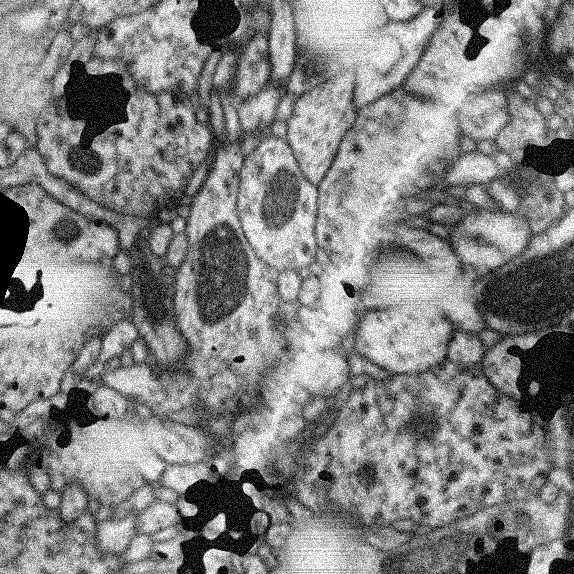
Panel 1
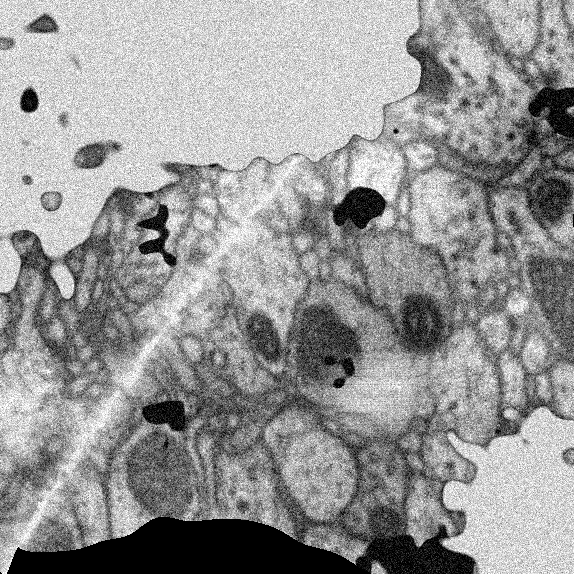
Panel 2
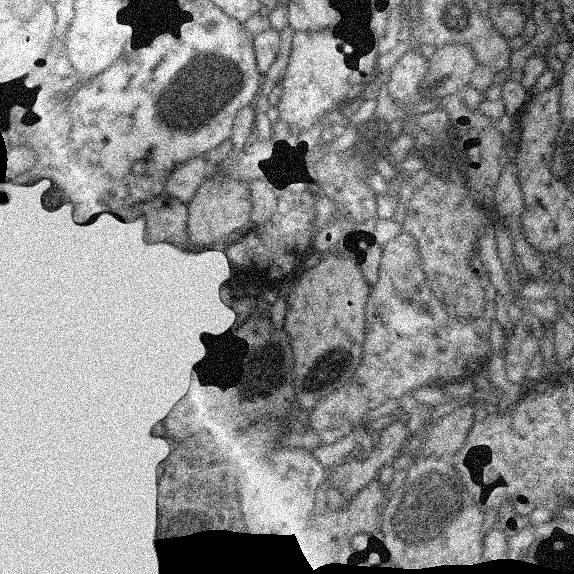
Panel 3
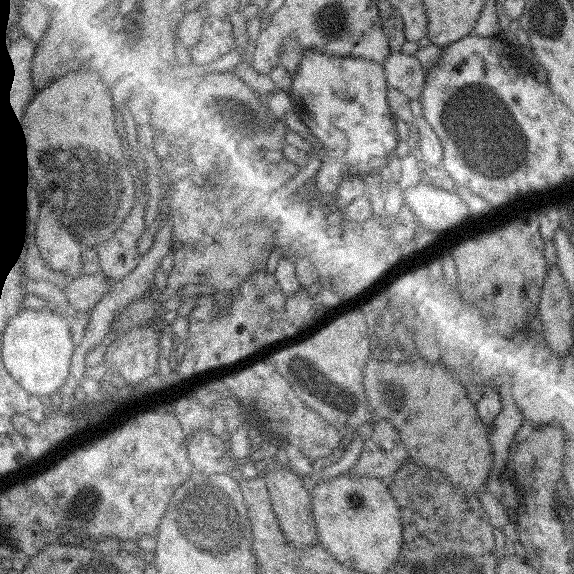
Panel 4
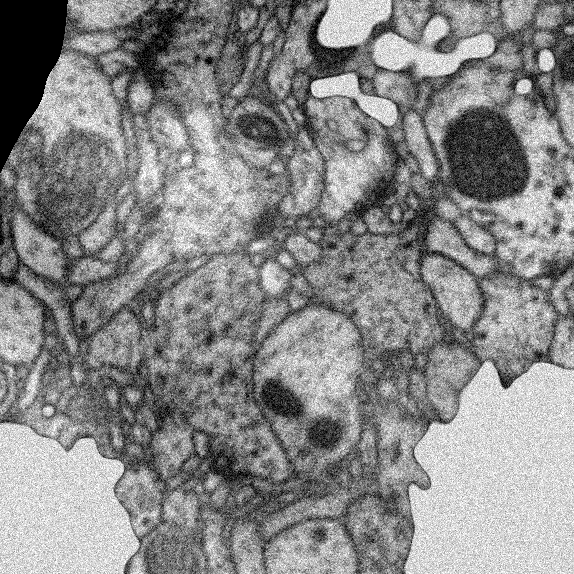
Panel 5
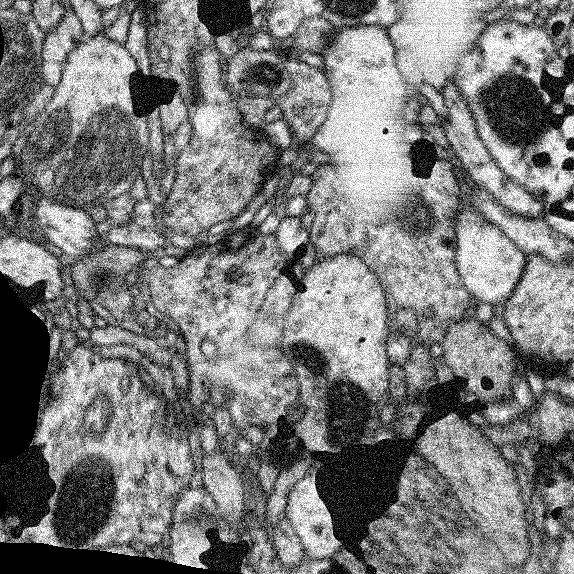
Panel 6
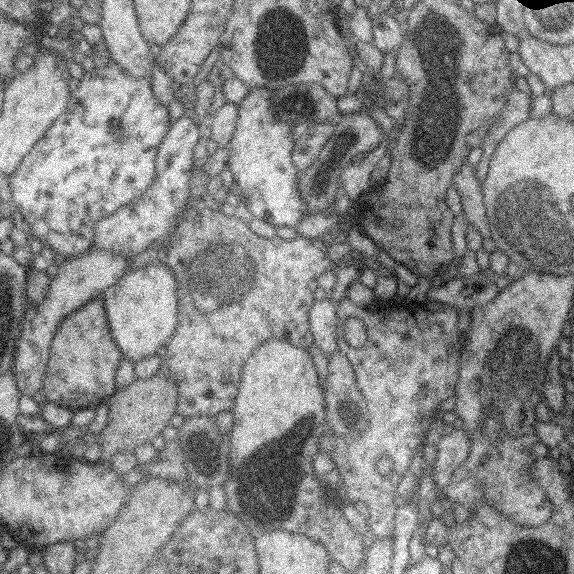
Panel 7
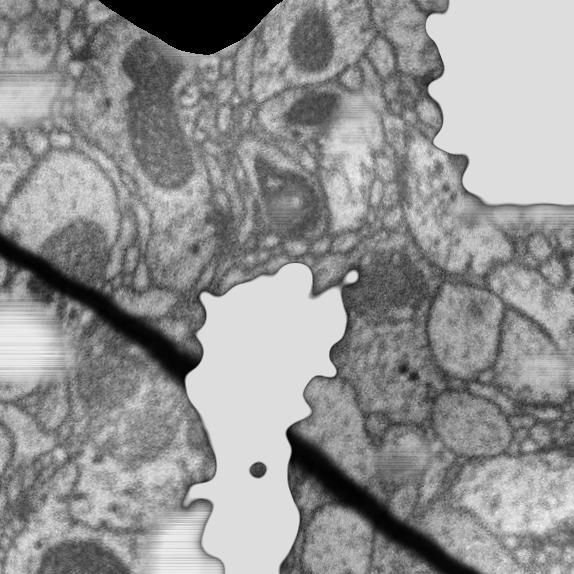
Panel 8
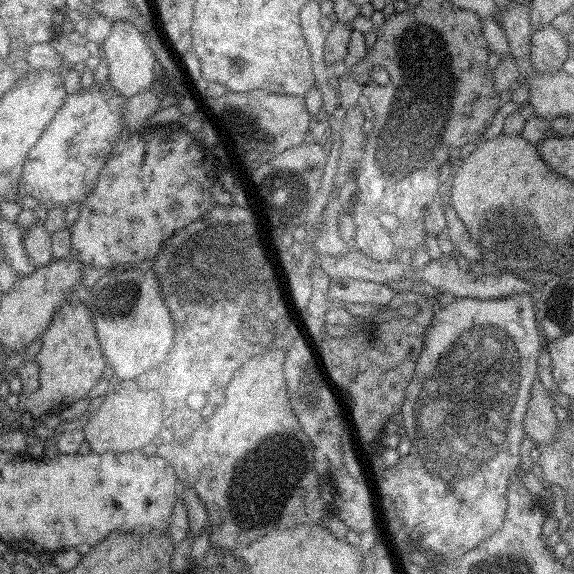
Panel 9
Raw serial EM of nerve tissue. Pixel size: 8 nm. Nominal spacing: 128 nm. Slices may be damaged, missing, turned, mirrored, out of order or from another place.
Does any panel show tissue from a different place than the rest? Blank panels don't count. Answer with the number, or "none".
1

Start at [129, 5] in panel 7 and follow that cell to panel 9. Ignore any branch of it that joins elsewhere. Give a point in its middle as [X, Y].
[131, 65]

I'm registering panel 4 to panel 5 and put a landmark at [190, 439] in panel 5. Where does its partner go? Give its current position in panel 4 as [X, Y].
[216, 407]

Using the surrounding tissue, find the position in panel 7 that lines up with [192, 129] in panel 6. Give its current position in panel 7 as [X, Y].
[437, 183]

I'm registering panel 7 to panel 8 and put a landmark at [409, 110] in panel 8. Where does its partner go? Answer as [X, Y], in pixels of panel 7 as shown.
[191, 118]

